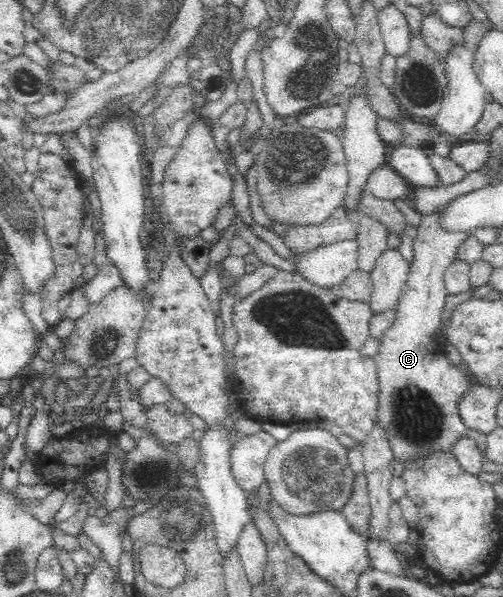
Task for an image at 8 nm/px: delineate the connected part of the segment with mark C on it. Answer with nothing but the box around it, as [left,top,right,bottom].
[373,205,472,462]

